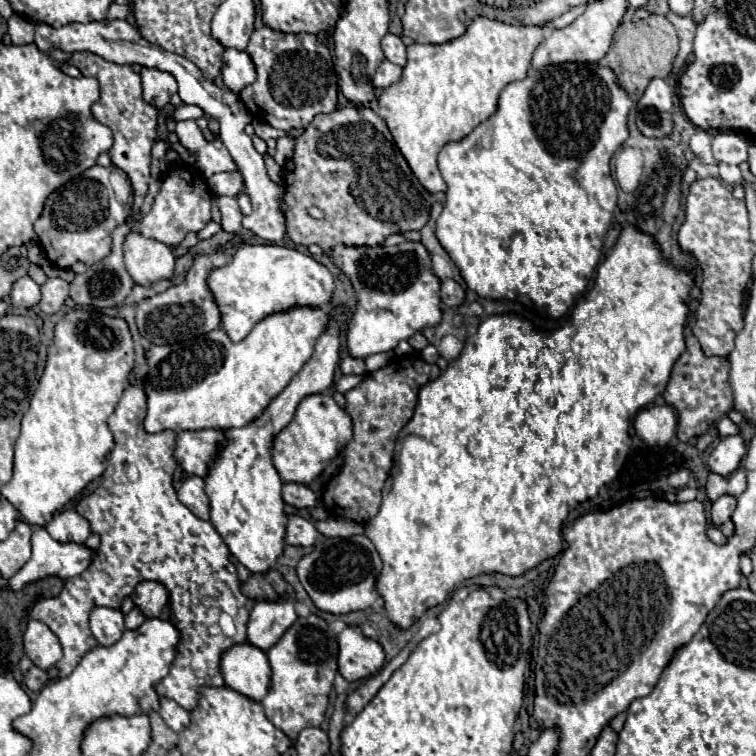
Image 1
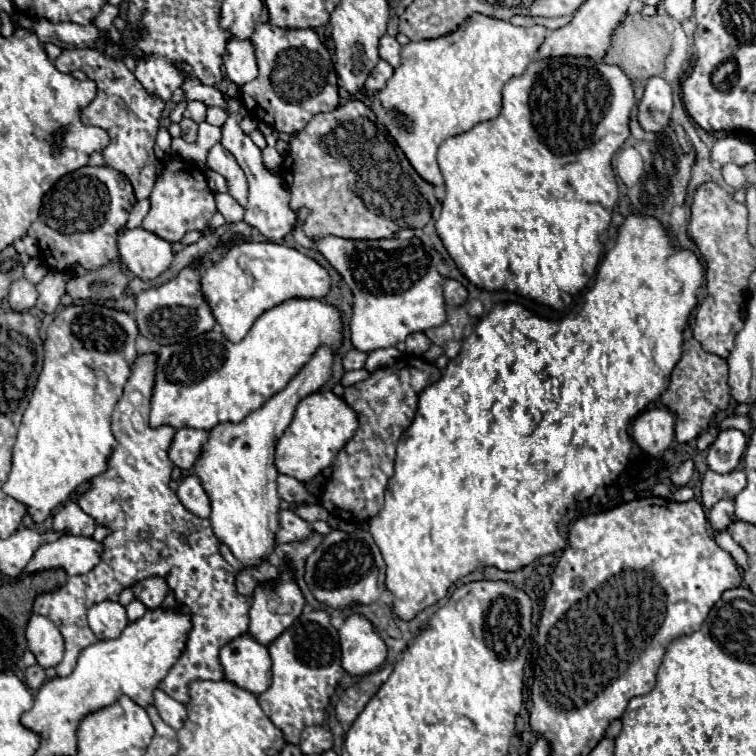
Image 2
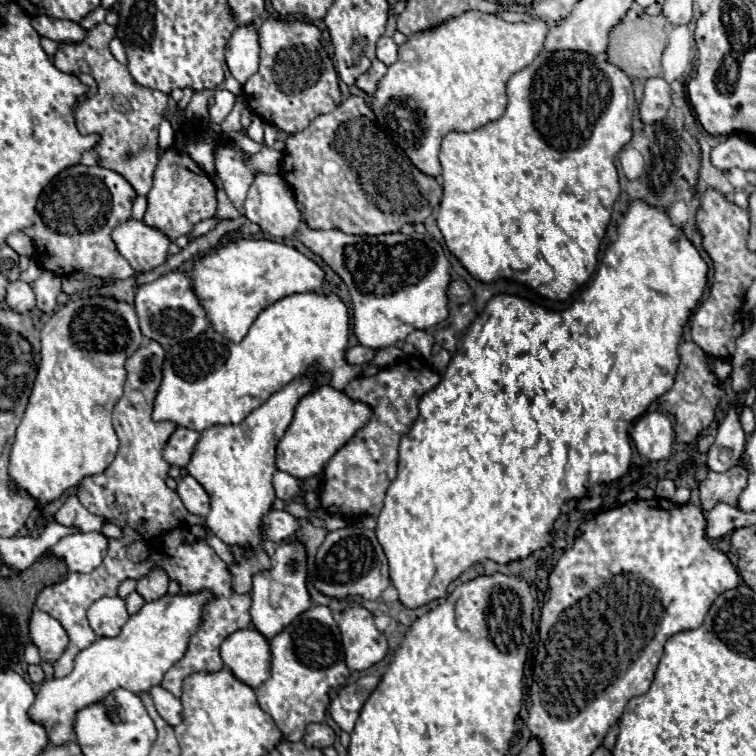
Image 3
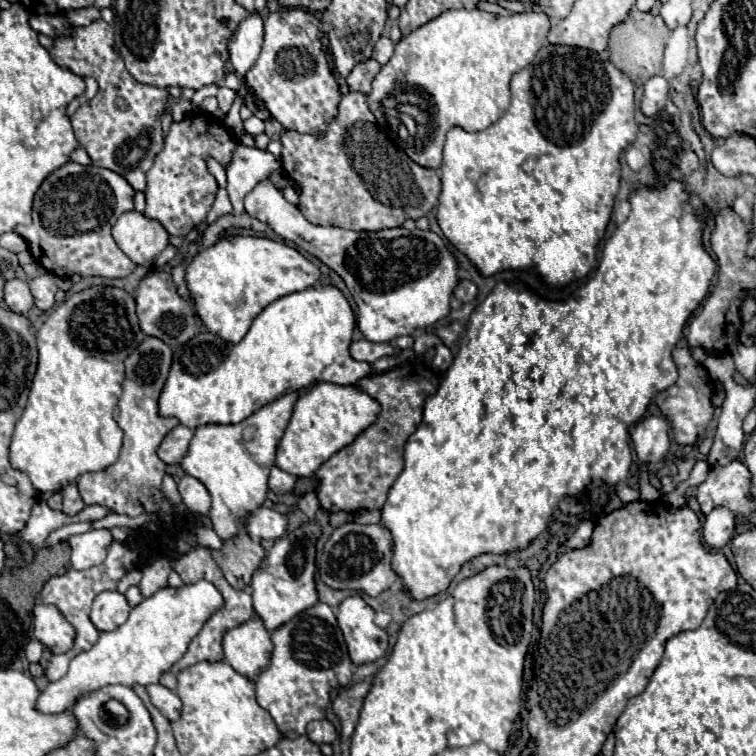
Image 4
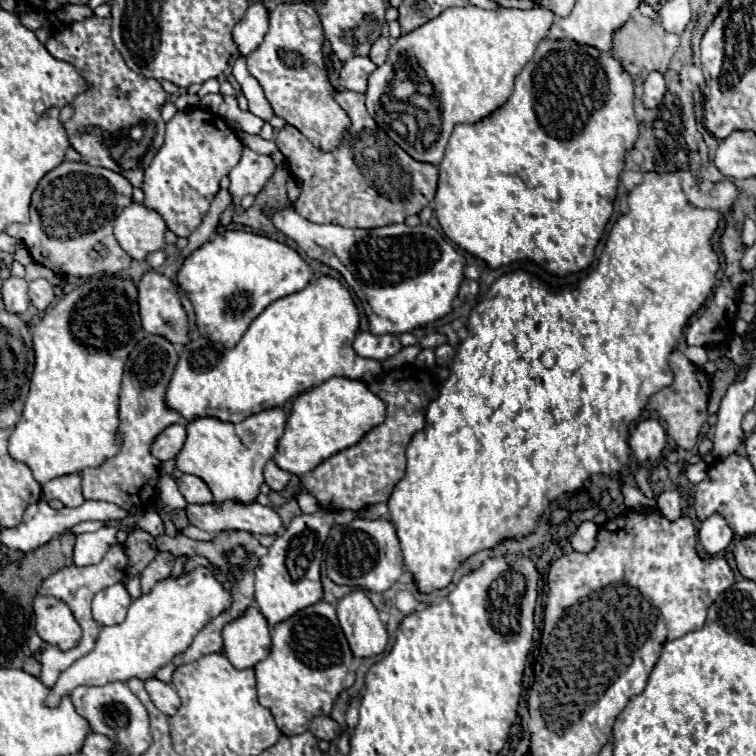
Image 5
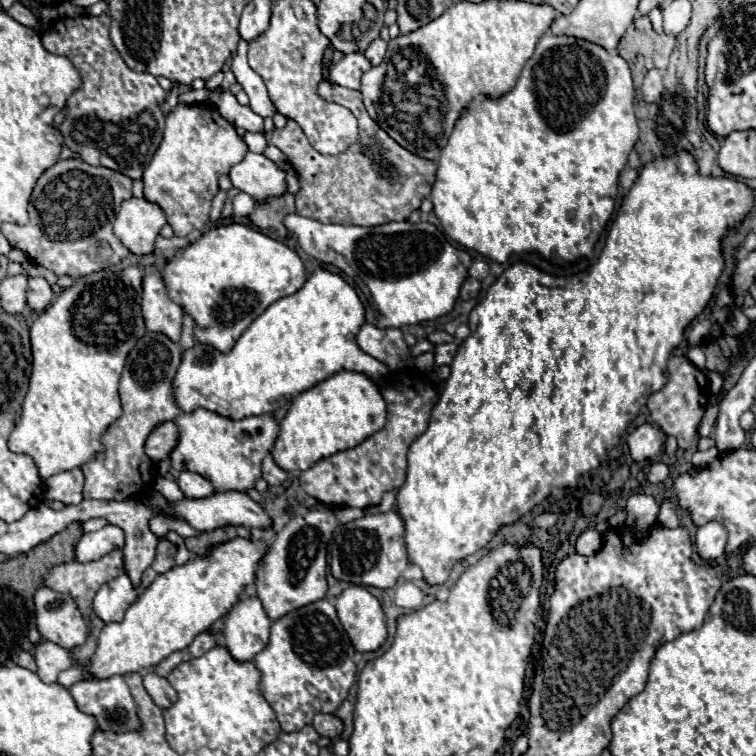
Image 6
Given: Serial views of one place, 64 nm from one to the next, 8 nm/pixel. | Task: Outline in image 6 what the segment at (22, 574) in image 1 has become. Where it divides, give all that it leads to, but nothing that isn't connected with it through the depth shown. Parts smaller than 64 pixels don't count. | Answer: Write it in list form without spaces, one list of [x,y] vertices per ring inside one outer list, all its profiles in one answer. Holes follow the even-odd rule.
[[[108,524],[98,532],[82,534],[80,542],[76,544],[76,560],[94,562],[116,548],[124,548],[124,532],[118,526]]]

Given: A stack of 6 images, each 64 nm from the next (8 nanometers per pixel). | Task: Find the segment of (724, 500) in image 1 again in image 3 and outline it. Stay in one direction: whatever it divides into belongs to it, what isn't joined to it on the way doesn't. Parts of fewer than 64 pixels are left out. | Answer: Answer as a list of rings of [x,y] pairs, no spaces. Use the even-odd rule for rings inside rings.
[[[720,502],[706,514],[706,522],[708,522],[706,524],[708,538],[724,538],[724,536],[732,534],[734,528],[748,526],[750,518],[748,518],[748,514],[736,510],[734,506]]]

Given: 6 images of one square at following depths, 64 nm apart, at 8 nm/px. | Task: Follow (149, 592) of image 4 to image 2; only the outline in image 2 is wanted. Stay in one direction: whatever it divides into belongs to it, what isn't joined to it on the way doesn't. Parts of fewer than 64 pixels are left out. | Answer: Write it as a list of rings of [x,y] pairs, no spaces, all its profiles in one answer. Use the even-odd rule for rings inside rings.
[[[152,576],[152,578],[146,578],[142,582],[136,582],[132,586],[132,592],[134,592],[136,600],[140,600],[148,610],[152,610],[152,608],[162,606],[162,602],[168,594],[168,584],[164,578]]]

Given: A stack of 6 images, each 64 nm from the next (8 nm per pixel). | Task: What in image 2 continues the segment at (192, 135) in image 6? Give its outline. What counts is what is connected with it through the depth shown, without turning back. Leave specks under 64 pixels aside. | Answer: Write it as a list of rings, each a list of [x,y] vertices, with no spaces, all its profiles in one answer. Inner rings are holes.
[[[168,160],[164,164],[164,170],[160,172],[156,186],[150,194],[150,202],[152,208],[142,222],[142,228],[160,236],[162,240],[168,240],[170,244],[180,242],[190,230],[204,230],[212,214],[216,212],[214,192],[208,188],[206,176],[198,170],[198,166],[184,160]]]

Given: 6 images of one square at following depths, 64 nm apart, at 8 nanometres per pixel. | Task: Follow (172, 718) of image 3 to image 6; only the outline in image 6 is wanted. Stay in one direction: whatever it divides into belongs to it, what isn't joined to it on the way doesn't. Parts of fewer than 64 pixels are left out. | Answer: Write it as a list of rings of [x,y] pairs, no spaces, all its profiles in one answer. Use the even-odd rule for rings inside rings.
[[[148,672],[144,676],[144,688],[150,694],[150,698],[154,700],[154,704],[160,706],[162,710],[170,708],[176,702],[176,690],[168,684],[166,678],[156,676],[154,672]]]

